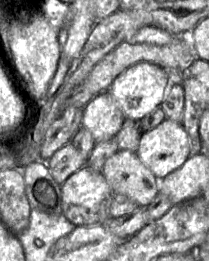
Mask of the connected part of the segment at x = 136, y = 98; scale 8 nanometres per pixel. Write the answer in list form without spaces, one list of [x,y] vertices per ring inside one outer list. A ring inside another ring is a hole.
[[[142,61],[119,74],[107,91],[125,118],[141,120],[161,105],[170,85],[171,76],[167,70]]]

